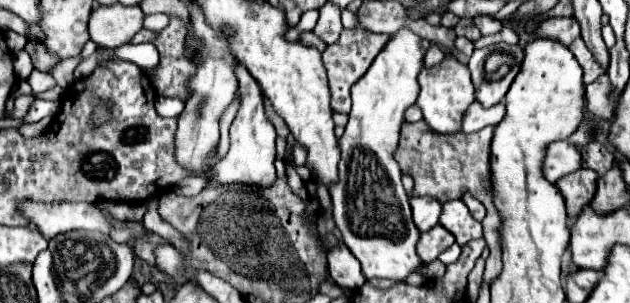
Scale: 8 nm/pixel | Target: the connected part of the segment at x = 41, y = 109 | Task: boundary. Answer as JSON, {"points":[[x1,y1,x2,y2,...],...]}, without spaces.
{"points":[[34,100,28,114,22,118,22,126,24,124,34,124,40,122,46,116,56,116,60,110,60,102,48,102,48,100]]}

